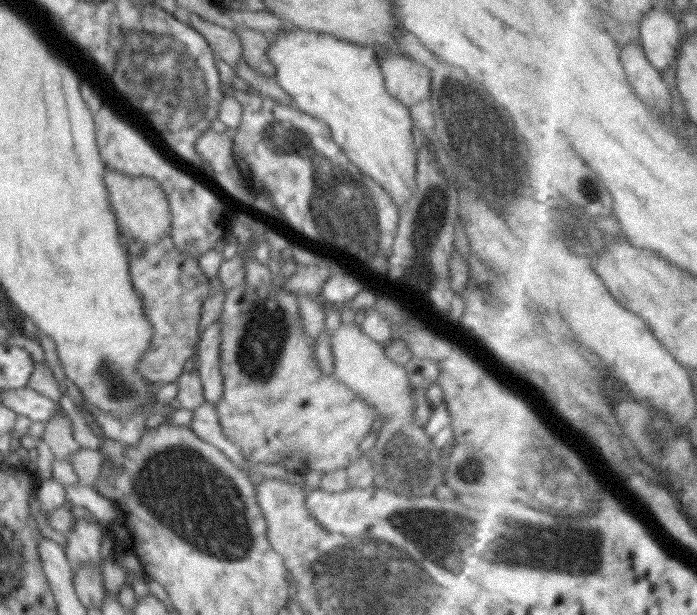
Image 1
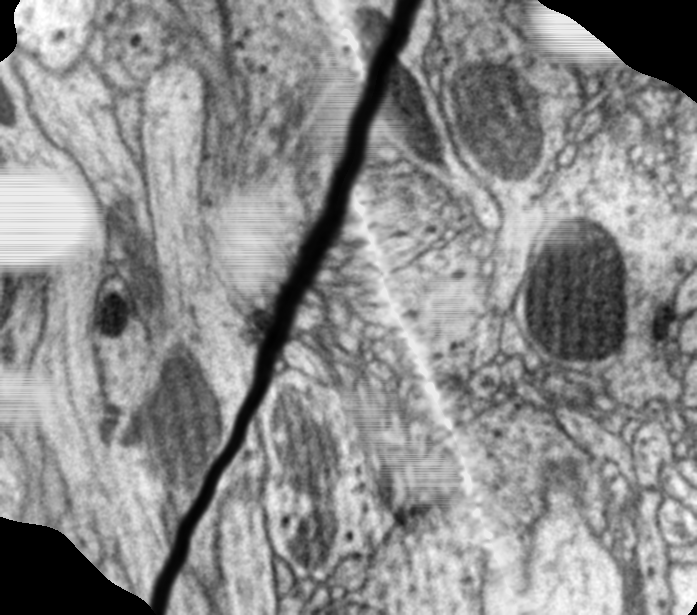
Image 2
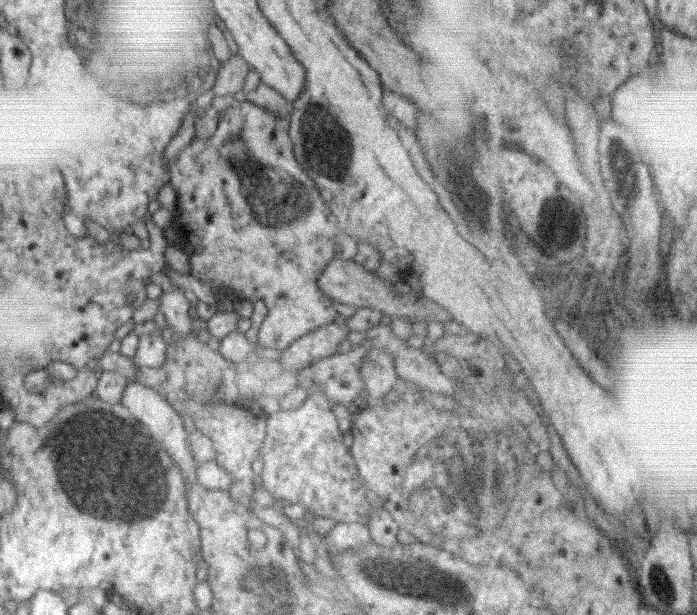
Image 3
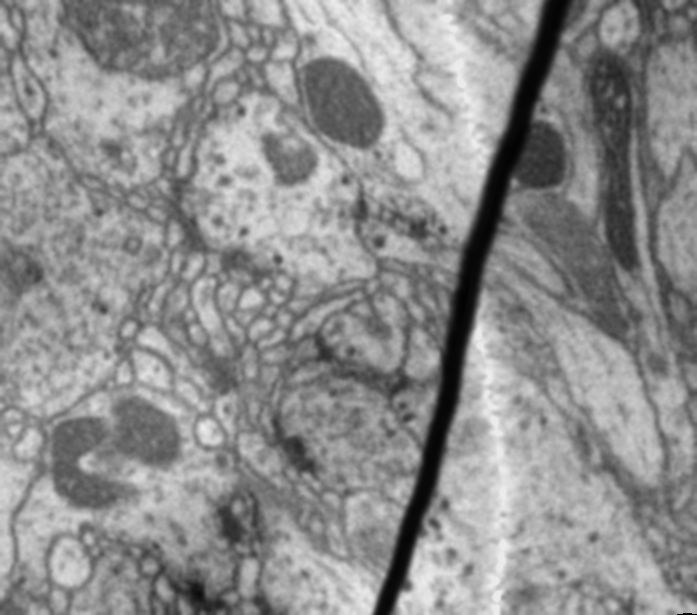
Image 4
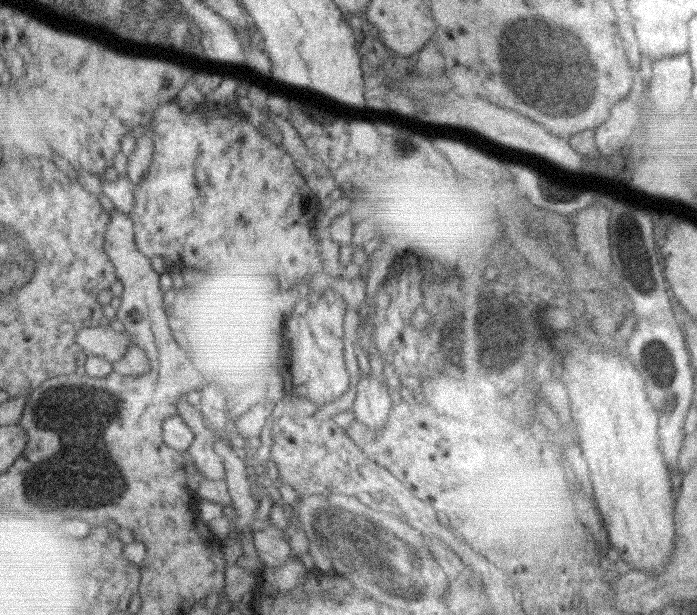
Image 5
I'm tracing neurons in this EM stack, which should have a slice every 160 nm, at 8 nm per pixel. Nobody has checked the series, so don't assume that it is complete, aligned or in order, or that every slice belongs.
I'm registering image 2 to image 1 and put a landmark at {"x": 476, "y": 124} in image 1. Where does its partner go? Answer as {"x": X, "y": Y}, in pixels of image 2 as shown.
{"x": 183, "y": 452}

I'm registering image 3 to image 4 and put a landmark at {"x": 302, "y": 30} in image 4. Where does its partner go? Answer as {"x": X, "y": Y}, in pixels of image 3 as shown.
{"x": 291, "y": 66}

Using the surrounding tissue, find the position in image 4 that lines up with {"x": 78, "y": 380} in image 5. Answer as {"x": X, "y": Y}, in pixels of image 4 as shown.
{"x": 107, "y": 400}

